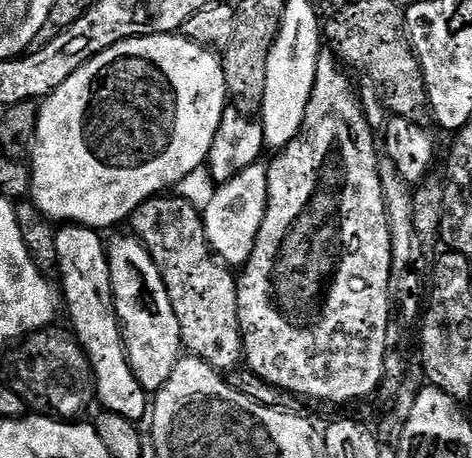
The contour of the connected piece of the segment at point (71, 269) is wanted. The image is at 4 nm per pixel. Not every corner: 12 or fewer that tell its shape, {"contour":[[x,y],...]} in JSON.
{"contour":[[56,231],[60,295],[105,410],[136,424],[136,381],[114,308],[108,247]]}

